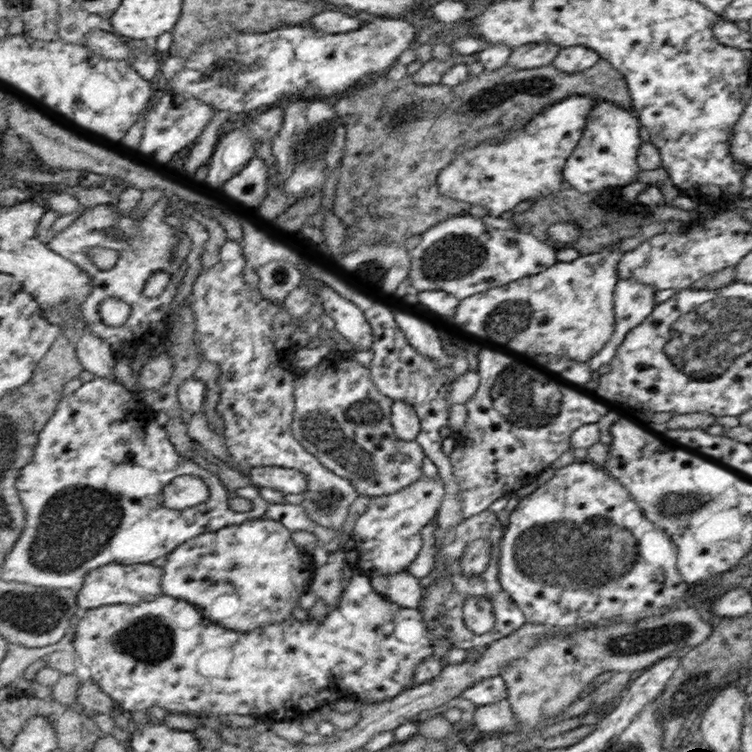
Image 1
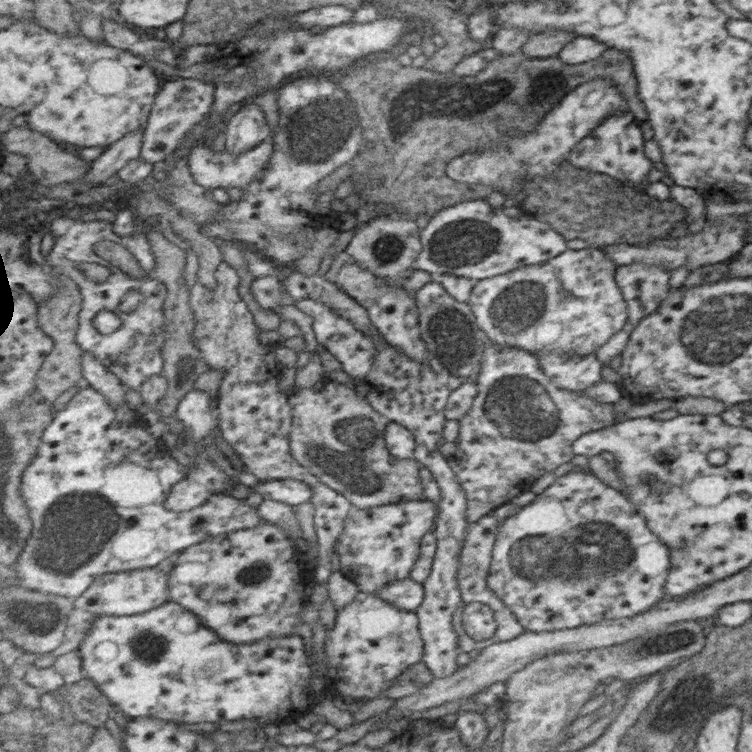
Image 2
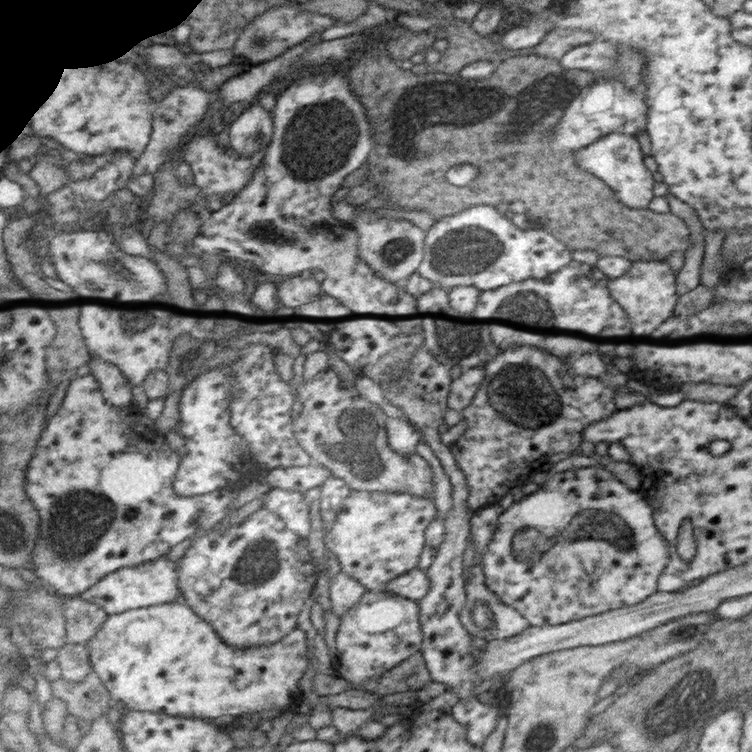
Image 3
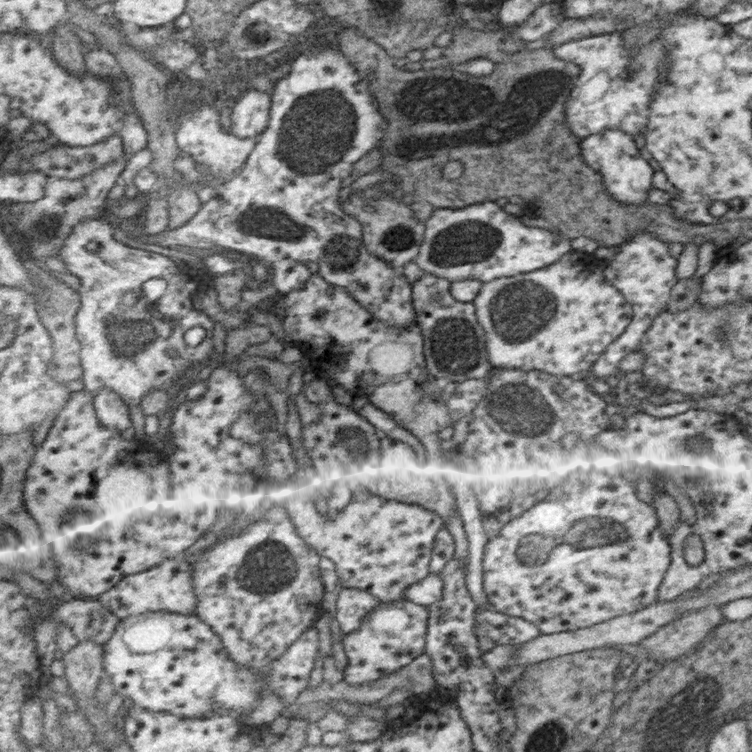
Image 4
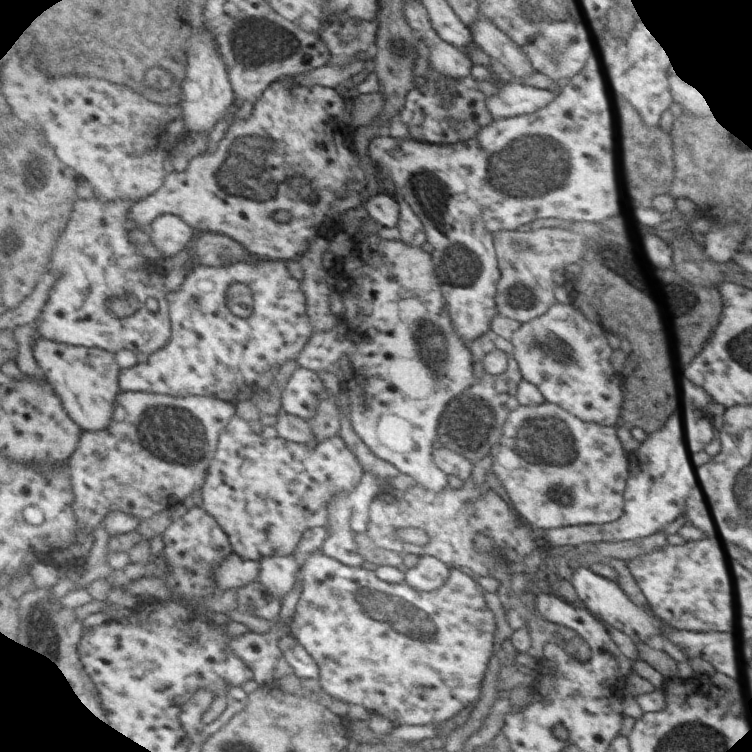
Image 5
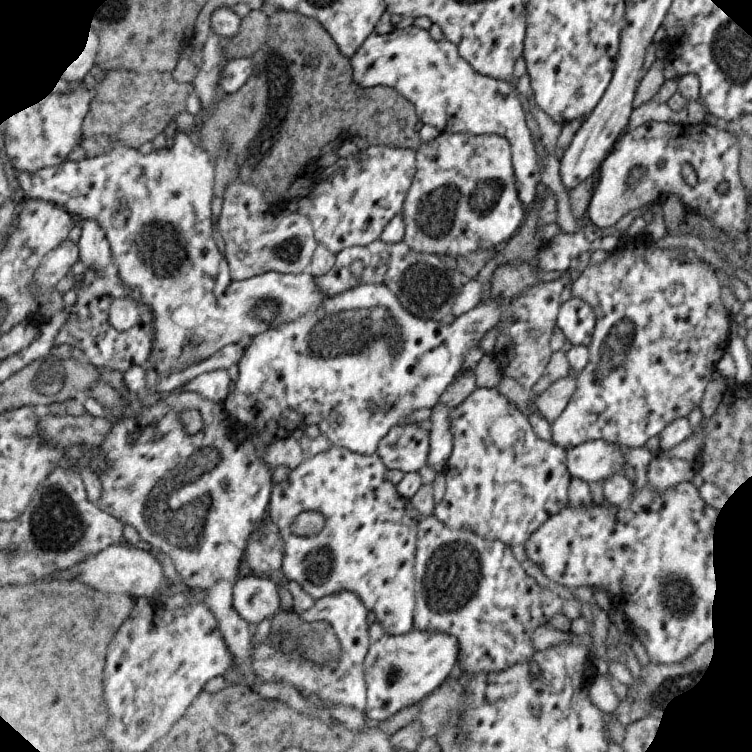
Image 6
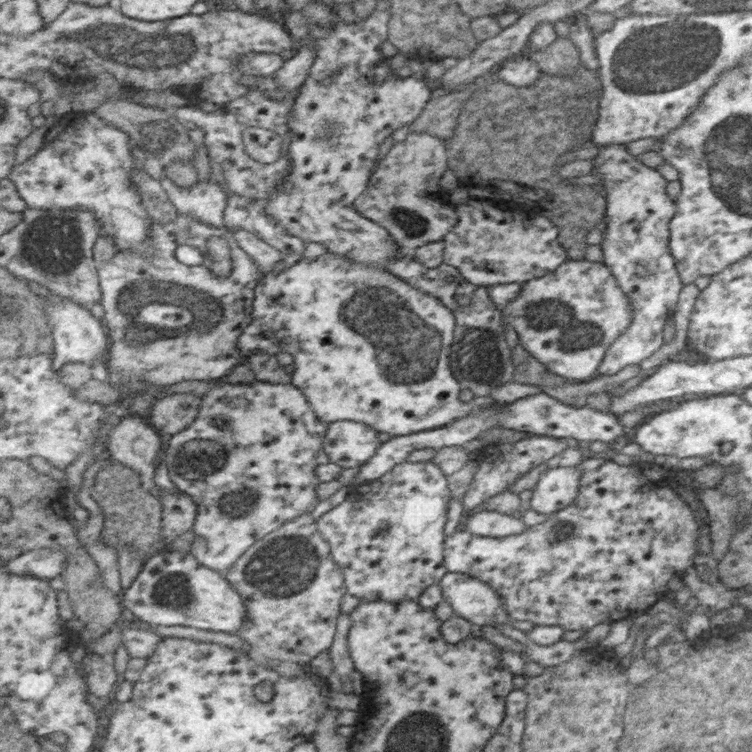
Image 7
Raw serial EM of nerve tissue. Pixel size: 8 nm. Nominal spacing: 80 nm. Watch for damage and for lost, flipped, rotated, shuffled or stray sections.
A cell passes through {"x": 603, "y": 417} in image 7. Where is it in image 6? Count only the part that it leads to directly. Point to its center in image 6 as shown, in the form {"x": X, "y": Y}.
{"x": 356, "y": 366}

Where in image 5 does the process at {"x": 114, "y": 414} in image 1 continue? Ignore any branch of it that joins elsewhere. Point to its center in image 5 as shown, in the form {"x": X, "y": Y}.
{"x": 98, "y": 267}

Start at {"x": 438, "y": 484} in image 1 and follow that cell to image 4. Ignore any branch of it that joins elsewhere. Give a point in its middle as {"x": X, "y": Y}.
{"x": 383, "y": 546}

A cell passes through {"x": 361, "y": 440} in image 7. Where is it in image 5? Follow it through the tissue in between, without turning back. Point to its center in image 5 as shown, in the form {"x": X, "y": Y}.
{"x": 303, "y": 394}

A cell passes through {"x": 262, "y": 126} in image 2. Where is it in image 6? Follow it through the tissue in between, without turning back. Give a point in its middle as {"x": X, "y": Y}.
{"x": 95, "y": 252}

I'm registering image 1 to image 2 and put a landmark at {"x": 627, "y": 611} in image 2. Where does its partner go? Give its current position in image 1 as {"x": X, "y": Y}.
{"x": 632, "y": 601}

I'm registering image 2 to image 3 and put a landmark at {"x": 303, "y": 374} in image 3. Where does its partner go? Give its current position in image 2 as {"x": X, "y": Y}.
{"x": 302, "y": 387}

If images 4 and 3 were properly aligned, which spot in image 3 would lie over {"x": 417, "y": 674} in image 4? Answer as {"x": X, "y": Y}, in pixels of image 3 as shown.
{"x": 412, "y": 669}

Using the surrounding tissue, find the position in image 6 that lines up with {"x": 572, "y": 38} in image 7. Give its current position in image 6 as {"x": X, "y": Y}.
{"x": 256, "y": 4}

